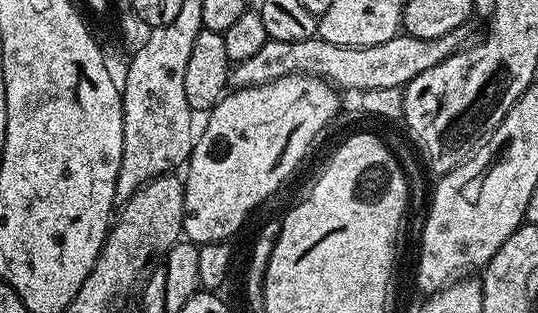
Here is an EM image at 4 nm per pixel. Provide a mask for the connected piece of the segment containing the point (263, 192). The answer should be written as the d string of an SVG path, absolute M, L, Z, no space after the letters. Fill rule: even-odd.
M285 75L276 81L268 81L264 85L240 87L231 93L223 95L222 100L205 116L206 128L203 131L201 128L200 134L195 138L194 151L184 167L184 172L186 171L186 175L184 174L184 186L186 188L186 192L184 193L184 209L186 211L182 214L183 236L195 245L224 243L233 240L233 235L245 225L250 211L256 210L265 199L272 198L285 185L286 178L301 165L302 158L309 153L310 146L314 143L314 138L333 121L334 114L338 111L338 95L339 92L335 88L325 83L322 79L316 78L315 75Z

